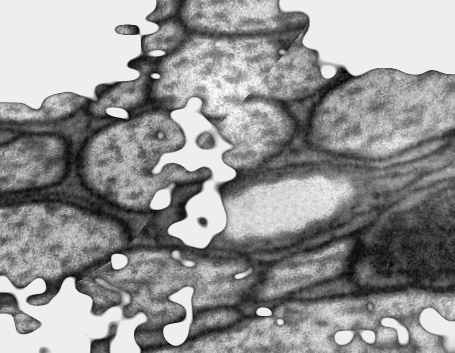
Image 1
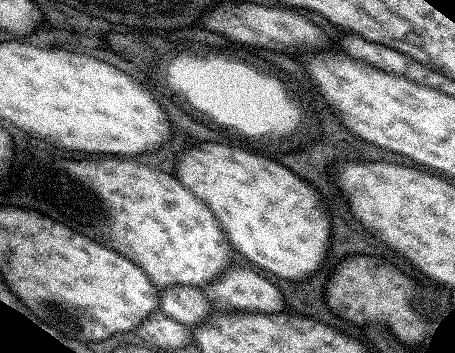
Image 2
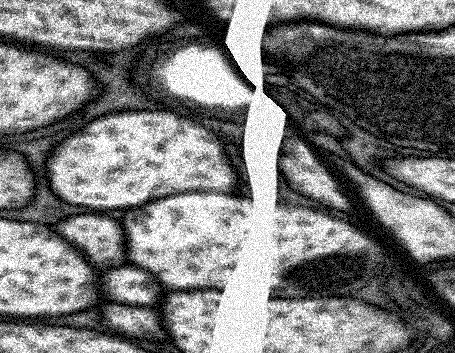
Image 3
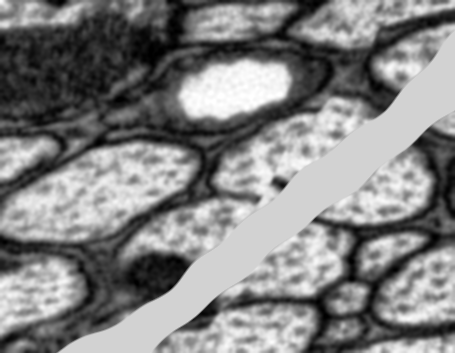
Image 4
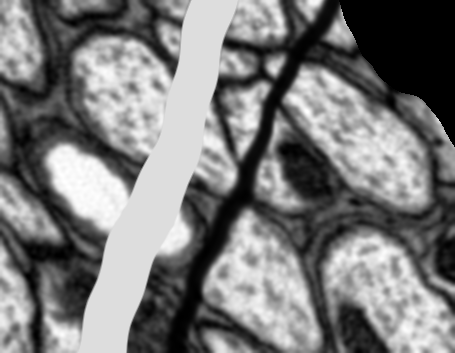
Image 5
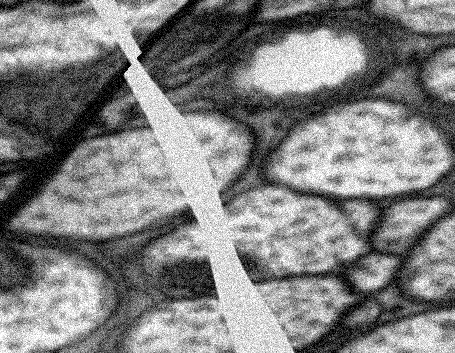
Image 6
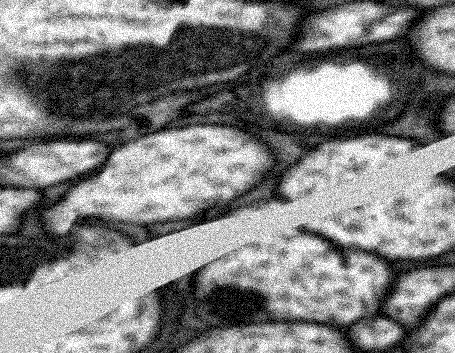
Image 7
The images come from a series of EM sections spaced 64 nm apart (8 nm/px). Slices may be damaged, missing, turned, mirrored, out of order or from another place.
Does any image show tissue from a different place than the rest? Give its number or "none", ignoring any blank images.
none

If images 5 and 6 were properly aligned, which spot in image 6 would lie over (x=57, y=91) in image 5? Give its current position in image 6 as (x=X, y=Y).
(x=397, y=96)

